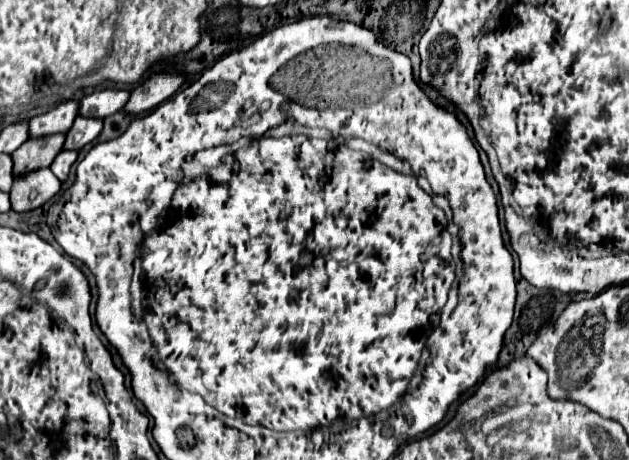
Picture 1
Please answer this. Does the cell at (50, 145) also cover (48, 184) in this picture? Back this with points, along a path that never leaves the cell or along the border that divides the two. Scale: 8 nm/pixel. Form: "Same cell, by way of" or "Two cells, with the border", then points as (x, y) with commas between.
Two cells, with the border (14, 177), (24, 176), (25, 174), (29, 174), (29, 172), (34, 172), (35, 170), (50, 168)

